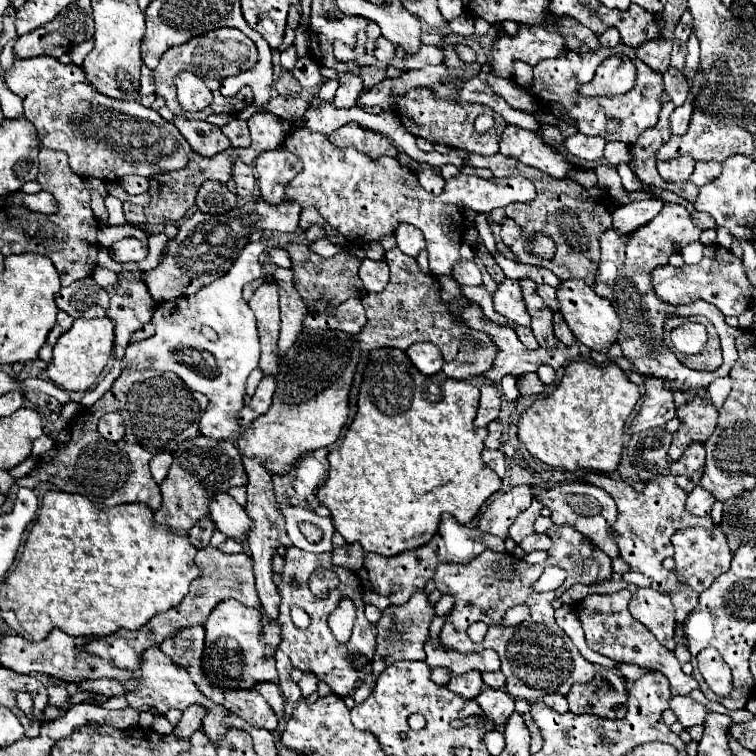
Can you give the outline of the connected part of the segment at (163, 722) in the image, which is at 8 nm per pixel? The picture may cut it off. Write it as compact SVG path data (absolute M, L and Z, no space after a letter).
M154 714L152 730L154 730L154 732L158 732L158 734L172 734L174 726L166 720L166 716L164 716L164 714Z

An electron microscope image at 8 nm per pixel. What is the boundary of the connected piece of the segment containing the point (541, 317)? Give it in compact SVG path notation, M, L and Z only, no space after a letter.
M528 277L519 279L522 292L524 292L524 300L526 300L526 308L532 316L532 332L538 340L538 344L542 348L554 348L556 346L556 336L552 332L552 310L542 302L542 298L536 294L534 290L534 281Z

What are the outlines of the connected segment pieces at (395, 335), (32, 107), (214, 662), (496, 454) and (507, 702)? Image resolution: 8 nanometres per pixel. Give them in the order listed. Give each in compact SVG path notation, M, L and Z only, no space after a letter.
M398 248L386 252L386 264L390 266L390 282L384 292L364 294L362 298L368 322L354 336L360 350L368 352L382 346L406 350L416 342L432 342L444 356L446 364L442 366L442 372L448 378L468 380L484 376L494 362L494 354L498 354L498 346L494 346L494 340L488 334L470 330L470 326L462 322L462 302L444 302L438 278L432 274L422 274L416 260Z
M46 55L16 60L6 72L6 84L24 100L24 116L36 126L40 144L64 150L70 156L72 170L80 178L100 178L106 182L118 182L128 174L152 178L154 174L182 170L190 160L190 144L178 134L172 122L140 102L98 94L76 64L60 64Z
M238 600L220 602L206 624L206 644L202 654L204 676L212 686L224 690L252 690L258 682L278 682L274 650L266 654L266 644L262 642L262 614L256 608L246 608Z
M484 450L482 458L500 478L504 478L504 454L500 450Z
M484 688L478 694L476 702L478 702L478 706L482 706L482 714L486 718L490 718L496 726L502 726L514 712L514 698L510 694L506 694L504 690Z

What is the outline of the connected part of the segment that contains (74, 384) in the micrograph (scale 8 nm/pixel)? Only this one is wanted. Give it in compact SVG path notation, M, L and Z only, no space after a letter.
M108 316L104 318L92 318L92 320L76 320L68 332L64 332L56 346L54 346L54 358L46 368L46 374L56 386L62 386L64 390L88 390L94 386L98 376L108 364L108 358L114 352L114 322L110 322Z

